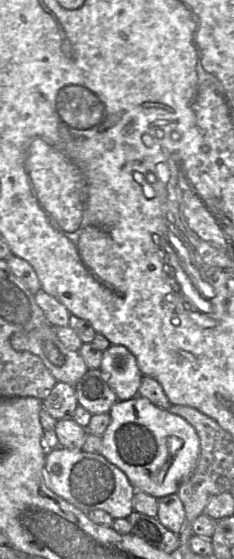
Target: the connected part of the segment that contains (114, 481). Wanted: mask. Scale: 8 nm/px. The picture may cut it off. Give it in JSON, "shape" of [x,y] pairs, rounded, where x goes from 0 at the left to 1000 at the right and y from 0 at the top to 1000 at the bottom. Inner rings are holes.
{"shape":[[[235,801],[197,812],[192,846],[201,869],[363,919],[440,912],[483,928],[513,928],[551,925],[573,914],[568,889],[581,877],[530,844],[432,812]]]}

